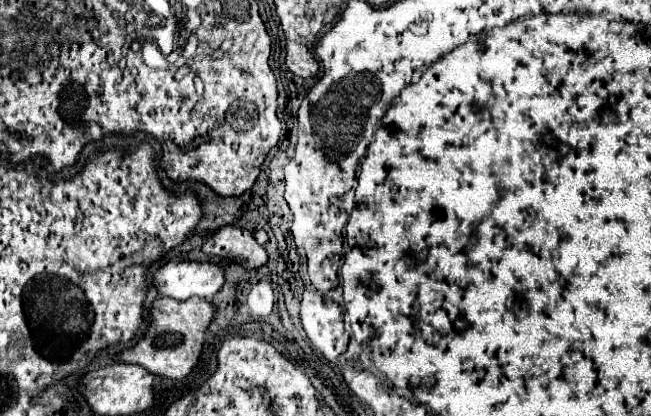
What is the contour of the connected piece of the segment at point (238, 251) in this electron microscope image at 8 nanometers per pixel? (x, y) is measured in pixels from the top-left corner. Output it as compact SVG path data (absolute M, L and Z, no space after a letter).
M236 225L220 227L214 235L210 235L204 241L202 251L212 257L216 255L216 257L232 259L244 265L246 269L258 269L268 261L266 249L254 239L254 235Z

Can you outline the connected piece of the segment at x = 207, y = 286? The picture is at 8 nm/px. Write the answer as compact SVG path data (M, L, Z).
M168 261L154 275L160 295L178 301L190 299L194 295L210 301L222 289L224 281L224 269L212 261Z

